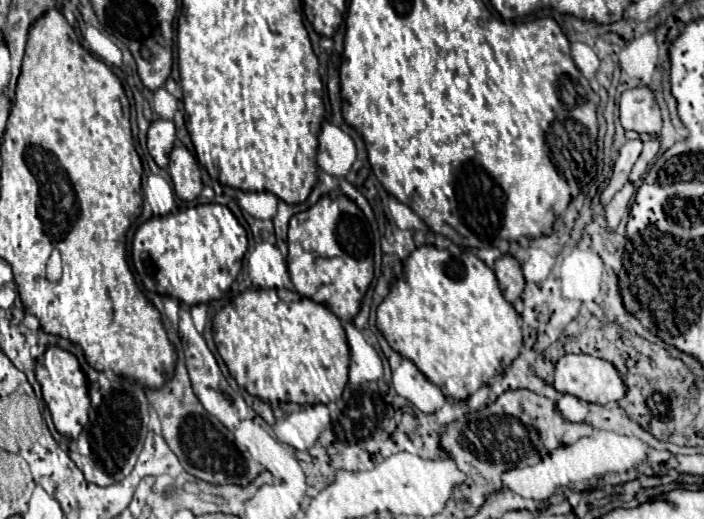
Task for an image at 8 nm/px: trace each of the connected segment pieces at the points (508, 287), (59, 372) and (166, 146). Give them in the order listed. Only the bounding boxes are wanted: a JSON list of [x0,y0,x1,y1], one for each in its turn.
[[494,256,524,302],[36,346,91,438],[148,120,176,168]]

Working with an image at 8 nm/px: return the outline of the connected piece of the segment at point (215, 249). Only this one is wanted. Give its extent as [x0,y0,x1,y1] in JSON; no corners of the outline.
[132,204,248,306]

